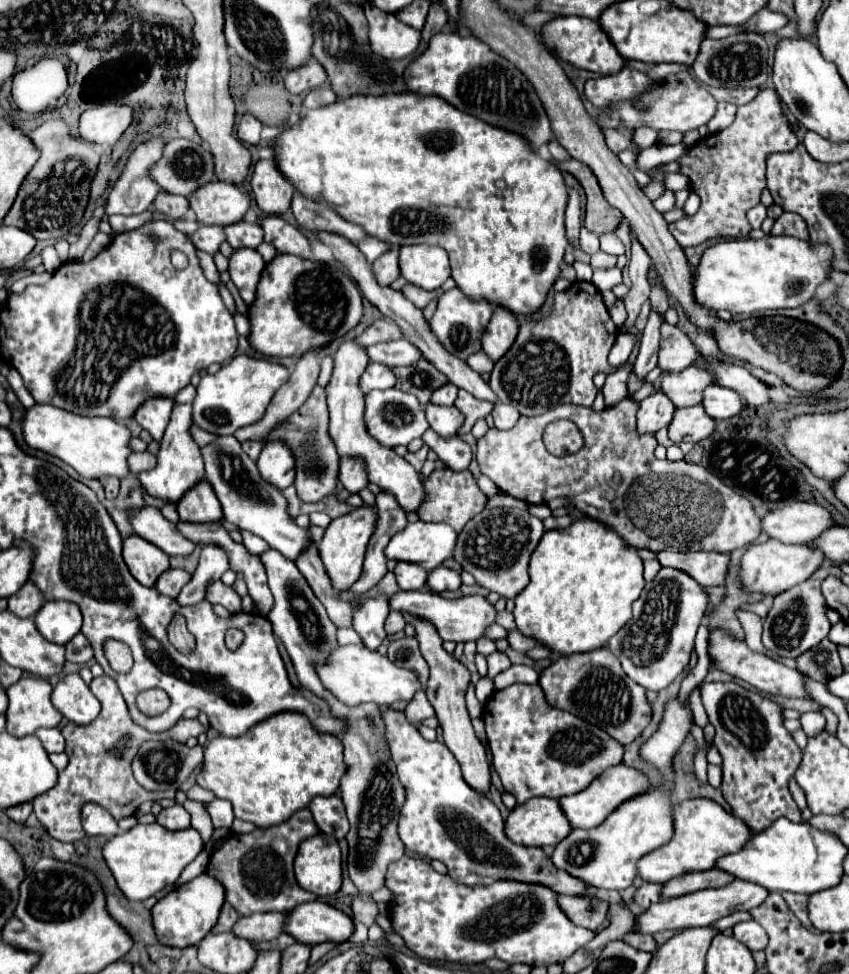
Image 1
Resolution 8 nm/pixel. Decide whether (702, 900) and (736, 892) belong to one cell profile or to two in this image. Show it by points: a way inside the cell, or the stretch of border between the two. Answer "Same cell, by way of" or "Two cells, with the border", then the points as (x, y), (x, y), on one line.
Same cell, by way of (719, 897)

